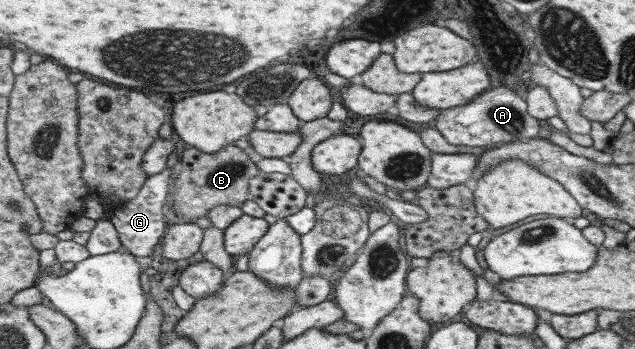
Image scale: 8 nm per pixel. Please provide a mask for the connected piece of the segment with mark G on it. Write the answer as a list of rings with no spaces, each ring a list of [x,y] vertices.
[[[165,167],[155,175],[147,176],[137,195],[123,205],[113,209],[109,221],[117,231],[120,247],[125,248],[133,256],[150,256],[157,242],[162,239],[167,225],[163,222],[162,207],[167,197],[167,183],[171,170]]]

